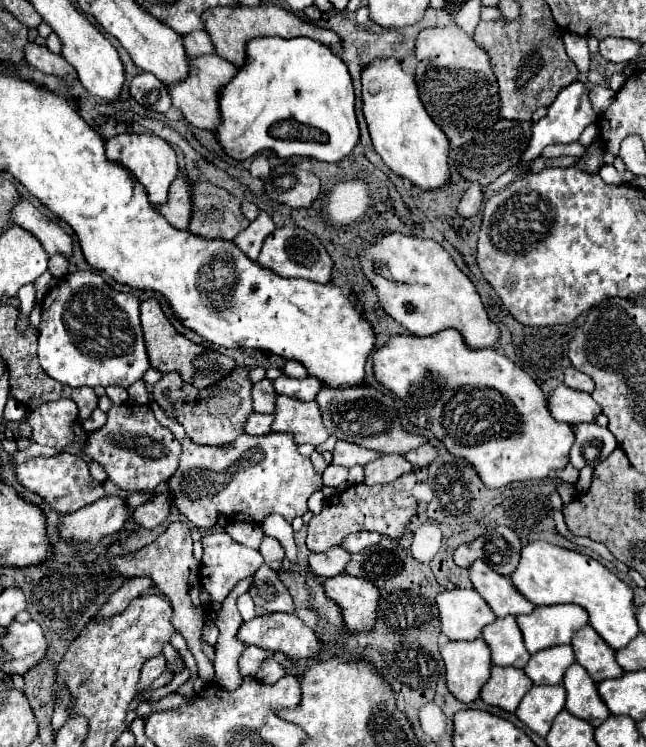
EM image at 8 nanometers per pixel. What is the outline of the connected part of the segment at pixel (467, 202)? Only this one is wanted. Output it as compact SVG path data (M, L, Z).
M472 183L470 189L464 193L462 201L458 203L458 215L468 219L474 217L482 207L482 187L478 183Z

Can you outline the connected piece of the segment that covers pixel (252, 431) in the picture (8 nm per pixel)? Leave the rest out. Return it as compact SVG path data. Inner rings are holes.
M252 413L252 417L248 417L248 425L244 425L248 435L266 435L270 433L272 425L272 415L260 415L260 413Z

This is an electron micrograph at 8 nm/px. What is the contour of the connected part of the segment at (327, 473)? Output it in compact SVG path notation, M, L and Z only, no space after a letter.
M328 465L324 469L322 477L324 477L324 485L328 485L328 487L340 487L348 479L348 469L346 467L338 467L338 465Z

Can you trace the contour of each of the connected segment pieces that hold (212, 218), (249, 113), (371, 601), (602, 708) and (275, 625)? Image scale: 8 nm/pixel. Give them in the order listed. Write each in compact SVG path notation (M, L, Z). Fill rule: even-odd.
M190 181L192 191L192 219L188 231L204 239L232 241L242 229L248 227L248 219L242 215L240 199L230 195L218 185L208 181Z
M308 37L250 39L246 43L244 65L238 67L236 77L222 87L222 93L218 97L222 121L214 133L224 153L236 161L250 159L262 151L274 151L282 159L300 155L326 163L336 163L346 157L360 141L354 101L354 87L346 63L324 43Z
M344 573L324 579L324 591L339 605L344 623L350 631L364 631L374 627L376 605L380 599L374 583Z
M572 663L566 669L562 685L566 687L566 711L574 717L588 721L594 727L602 725L610 717L608 707L596 691L596 683L578 663Z
M268 613L242 623L238 639L268 651L282 651L288 657L310 659L320 653L320 641L314 631L304 625L298 615Z

